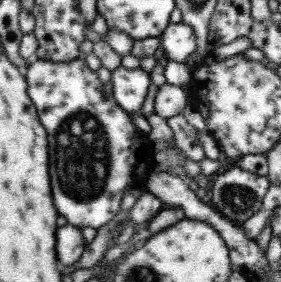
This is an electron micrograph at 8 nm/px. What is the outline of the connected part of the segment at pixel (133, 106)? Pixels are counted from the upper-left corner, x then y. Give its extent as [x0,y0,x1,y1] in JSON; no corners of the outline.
[111,66,151,114]

